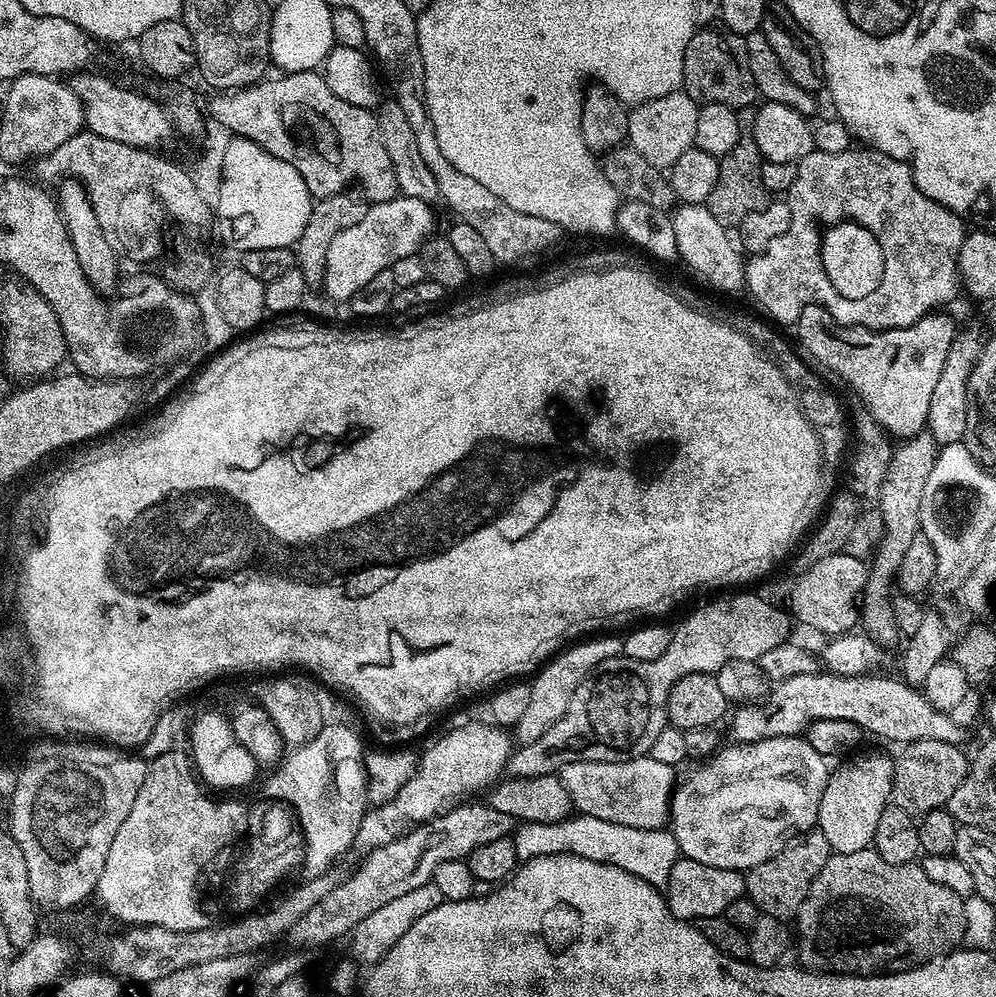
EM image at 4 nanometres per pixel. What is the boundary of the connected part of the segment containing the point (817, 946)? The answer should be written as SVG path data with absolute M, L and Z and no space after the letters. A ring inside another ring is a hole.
M871 846L856 850L853 853L837 852L829 858L826 866L822 866L818 878L814 878L814 882L800 907L800 913L794 917L794 928L796 924L797 929L795 928L795 931L798 933L798 948L800 944L801 961L799 960L799 963L808 970L846 976L883 976L890 972L908 972L928 960L933 960L936 956L942 956L959 949L965 943L964 904L966 904L965 897L954 894L954 890L934 882L926 875L926 870L920 868L919 863L895 864L894 862L886 862L886 858L882 858L876 853L876 849Z

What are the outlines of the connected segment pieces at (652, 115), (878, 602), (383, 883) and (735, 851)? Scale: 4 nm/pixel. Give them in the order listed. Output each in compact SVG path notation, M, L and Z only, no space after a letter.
M683 90L637 104L628 114L627 143L638 150L638 154L642 154L650 166L670 170L674 162L678 162L678 158L682 158L682 154L686 154L686 150L695 145L694 130L698 127L700 109L698 101L690 98Z
M927 430L919 432L916 436L907 437L901 444L904 445L893 451L892 461L888 464L885 480L882 482L878 507L884 524L883 533L870 556L868 577L862 595L863 631L881 646L892 644L896 638L898 639L895 614L892 609L894 597L892 587L898 566L902 558L906 558L906 550L910 550L910 542L914 542L921 531L919 506L930 470L934 469L938 451L935 438Z
M466 803L447 809L435 818L409 829L394 841L369 852L355 873L352 872L346 881L303 914L289 930L288 940L294 944L292 946L316 950L316 947L342 935L349 935L358 922L379 907L429 883L440 863L465 859L478 846L508 836L515 829L513 817L494 810L490 804Z
M803 735L799 736L775 736L766 738L758 742L729 743L729 748L721 747L706 763L703 763L696 773L688 781L681 783L673 791L672 806L670 809L670 831L680 847L680 854L683 859L702 862L702 866L718 866L719 868L735 868L737 870L747 870L774 858L783 848L787 848L797 838L806 832L813 831L817 827L819 818L819 804L822 802L823 791L826 790L828 777L830 775L829 761L810 746L810 742Z

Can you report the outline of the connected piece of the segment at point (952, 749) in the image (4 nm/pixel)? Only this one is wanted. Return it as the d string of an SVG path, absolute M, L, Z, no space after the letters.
M911 740L910 743L903 745L899 749L900 753L895 754L893 759L891 803L906 810L906 814L917 818L925 816L930 810L938 810L947 806L950 802L950 794L954 794L954 790L958 790L958 786L962 786L968 773L970 760L967 755L964 757L964 750L961 745L937 740Z

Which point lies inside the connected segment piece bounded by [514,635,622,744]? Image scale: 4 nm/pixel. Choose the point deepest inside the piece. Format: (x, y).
(558, 680)

